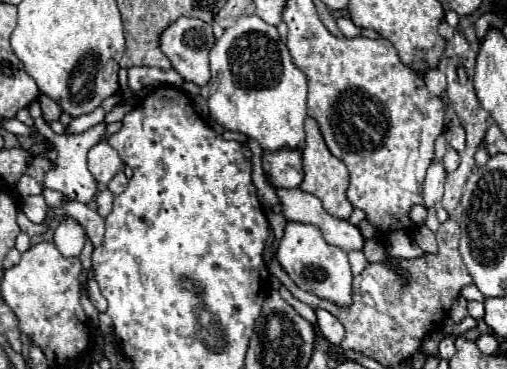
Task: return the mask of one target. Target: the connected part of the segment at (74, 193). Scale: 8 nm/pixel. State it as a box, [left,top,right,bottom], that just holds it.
[34,122,106,204]

